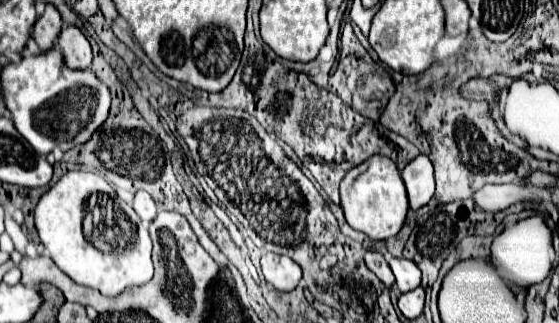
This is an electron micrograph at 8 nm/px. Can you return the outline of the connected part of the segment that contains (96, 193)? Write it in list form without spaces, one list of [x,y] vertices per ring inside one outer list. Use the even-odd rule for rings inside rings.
[[[68,171],[66,175],[62,175],[58,183],[40,197],[34,217],[38,235],[50,259],[72,281],[78,281],[78,285],[94,287],[104,297],[118,297],[118,293],[124,293],[130,287],[146,285],[146,281],[150,281],[150,277],[154,275],[152,241],[148,237],[148,227],[142,223],[136,211],[118,197],[112,185],[96,173]]]

